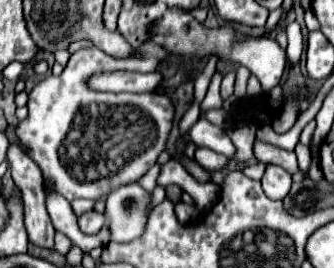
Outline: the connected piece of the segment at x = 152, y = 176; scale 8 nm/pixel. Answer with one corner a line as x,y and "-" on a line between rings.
157,163
157,165
153,165
153,167
147,171
147,175
141,177
137,183
139,183
141,187
145,187
147,191
153,191
153,189
155,189
155,183
157,183
157,177
159,177
159,171
161,171
161,165

